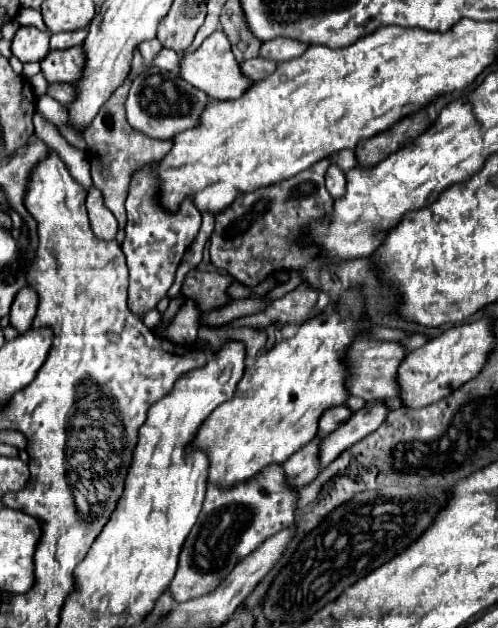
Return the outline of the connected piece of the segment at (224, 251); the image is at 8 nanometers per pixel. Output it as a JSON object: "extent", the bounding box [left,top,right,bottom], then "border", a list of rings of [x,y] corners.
{"extent":[210,159,332,287],"border":[[[330,159],[318,161],[288,181],[238,197],[224,213],[218,213],[216,227],[210,237],[212,263],[218,269],[228,271],[246,287],[256,287],[274,271],[300,269],[308,265],[316,257],[318,249],[300,247],[296,239],[306,223],[332,211],[332,197],[324,185],[324,173],[330,163]]]}

